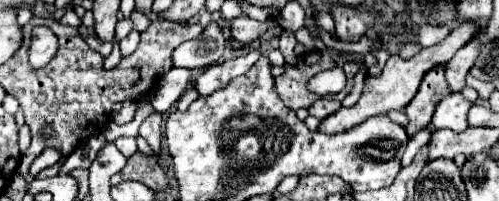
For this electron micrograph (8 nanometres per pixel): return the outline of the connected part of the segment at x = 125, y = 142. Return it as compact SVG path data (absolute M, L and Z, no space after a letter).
M120 137L114 141L114 145L122 151L124 157L130 157L138 151L138 145L136 145L136 137Z

